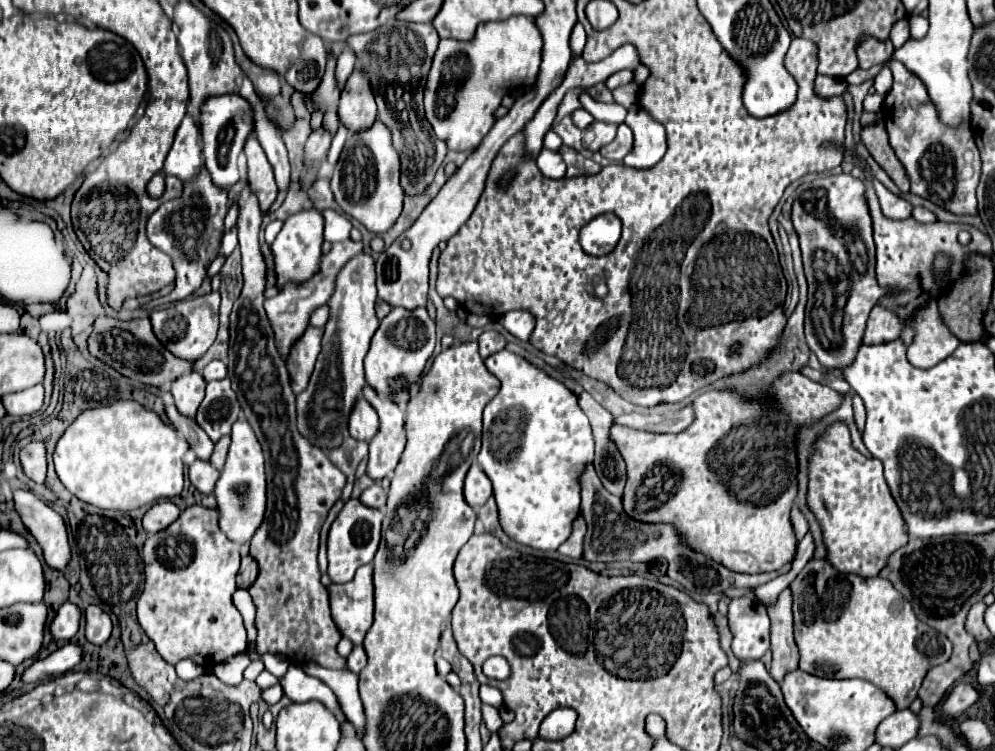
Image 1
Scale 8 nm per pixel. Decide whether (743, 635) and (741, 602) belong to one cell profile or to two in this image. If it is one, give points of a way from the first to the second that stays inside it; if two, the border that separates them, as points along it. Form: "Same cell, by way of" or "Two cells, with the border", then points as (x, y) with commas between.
Same cell, by way of (748, 619)

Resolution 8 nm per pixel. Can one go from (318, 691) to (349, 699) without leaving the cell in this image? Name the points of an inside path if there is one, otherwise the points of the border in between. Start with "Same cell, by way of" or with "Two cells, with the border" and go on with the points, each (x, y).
Two cells, with the border (301, 664), (302, 669), (308, 675), (320, 679), (334, 692), (347, 722)

